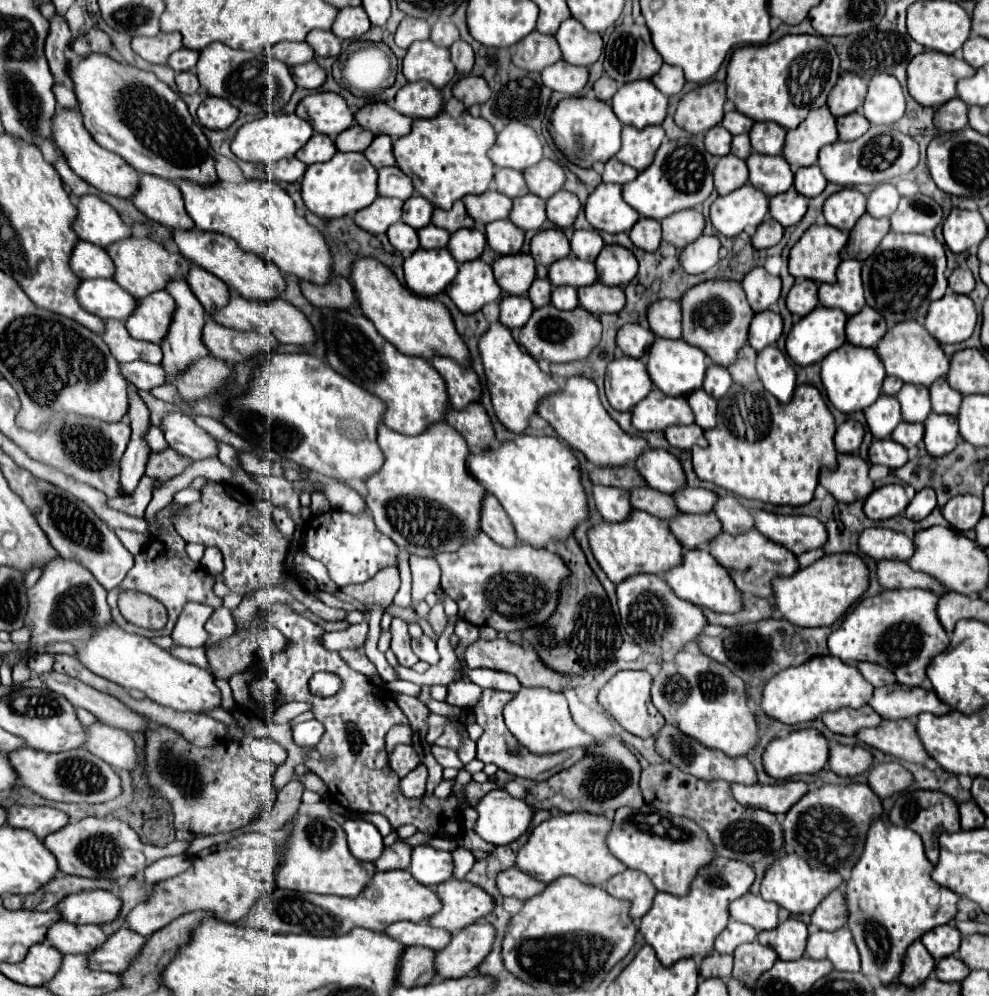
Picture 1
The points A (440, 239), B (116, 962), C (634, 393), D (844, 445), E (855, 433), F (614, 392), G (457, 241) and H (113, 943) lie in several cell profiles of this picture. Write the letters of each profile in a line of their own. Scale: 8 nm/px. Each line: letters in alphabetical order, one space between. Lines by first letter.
A
B H
C F
D E
G

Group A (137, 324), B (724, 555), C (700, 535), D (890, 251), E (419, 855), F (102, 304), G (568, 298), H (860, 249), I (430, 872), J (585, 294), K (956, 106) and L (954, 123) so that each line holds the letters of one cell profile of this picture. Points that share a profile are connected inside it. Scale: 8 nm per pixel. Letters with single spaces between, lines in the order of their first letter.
A
B
C
D
E I
F
G
H
J
K L

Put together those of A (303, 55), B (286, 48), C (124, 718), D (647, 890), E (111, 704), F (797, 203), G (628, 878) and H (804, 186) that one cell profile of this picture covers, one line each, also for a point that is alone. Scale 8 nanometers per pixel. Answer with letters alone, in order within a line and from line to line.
A B
C E
D G
F
H

